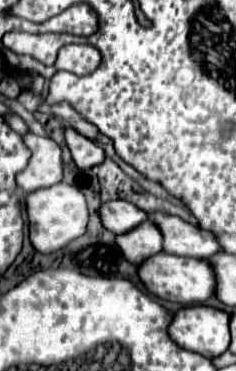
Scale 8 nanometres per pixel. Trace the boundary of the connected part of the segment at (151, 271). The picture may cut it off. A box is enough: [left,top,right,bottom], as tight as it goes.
[139,252,217,306]

